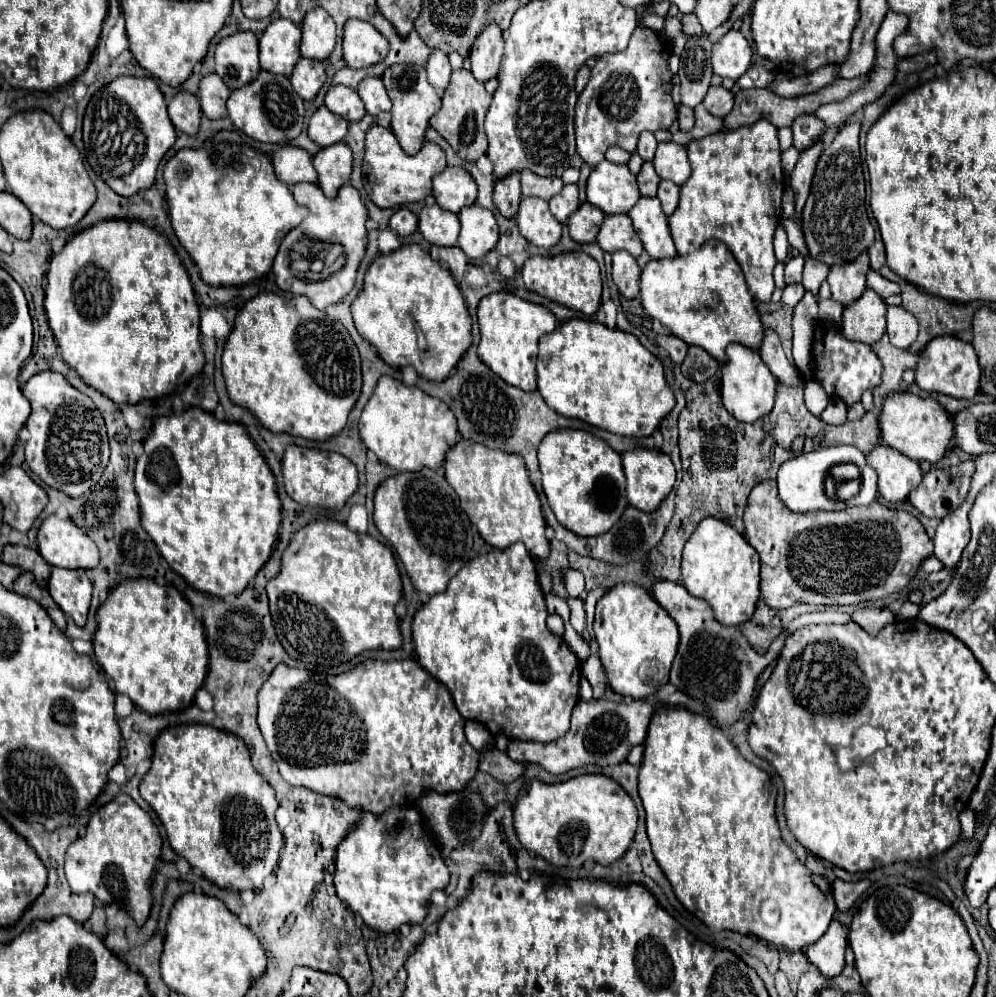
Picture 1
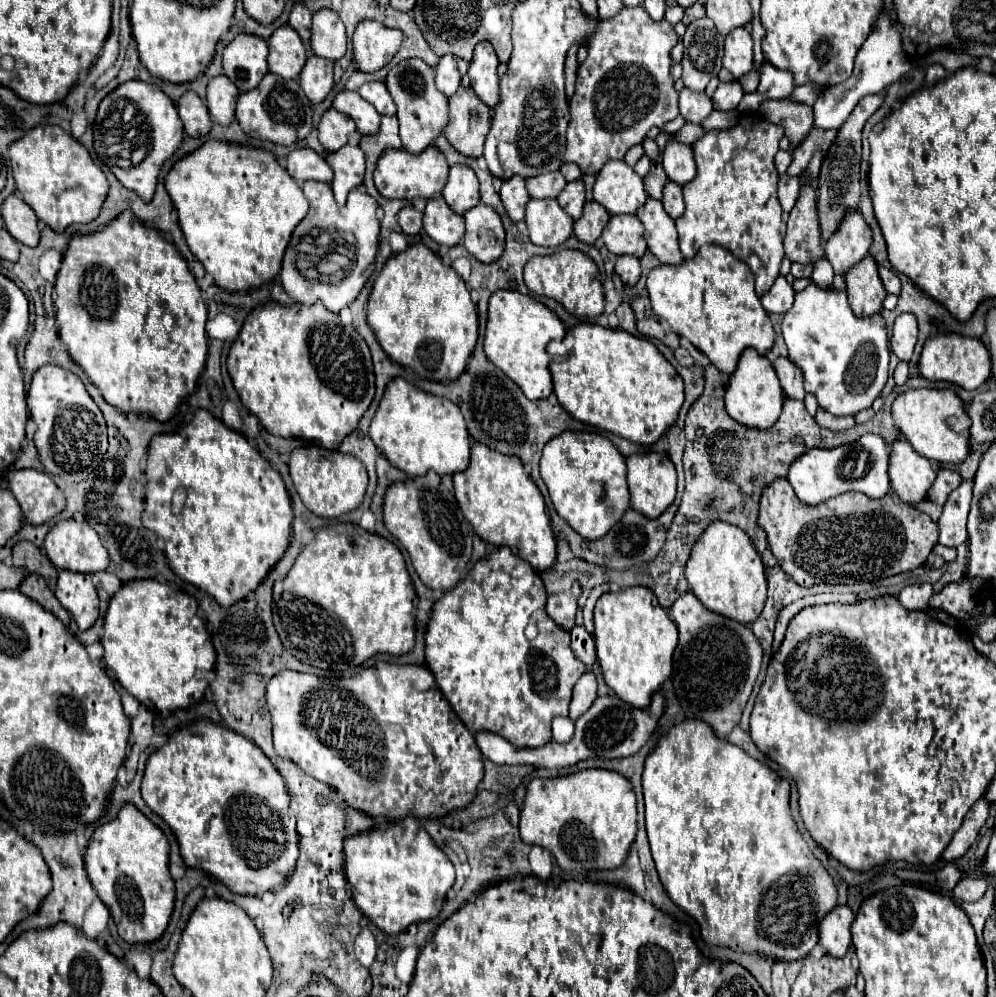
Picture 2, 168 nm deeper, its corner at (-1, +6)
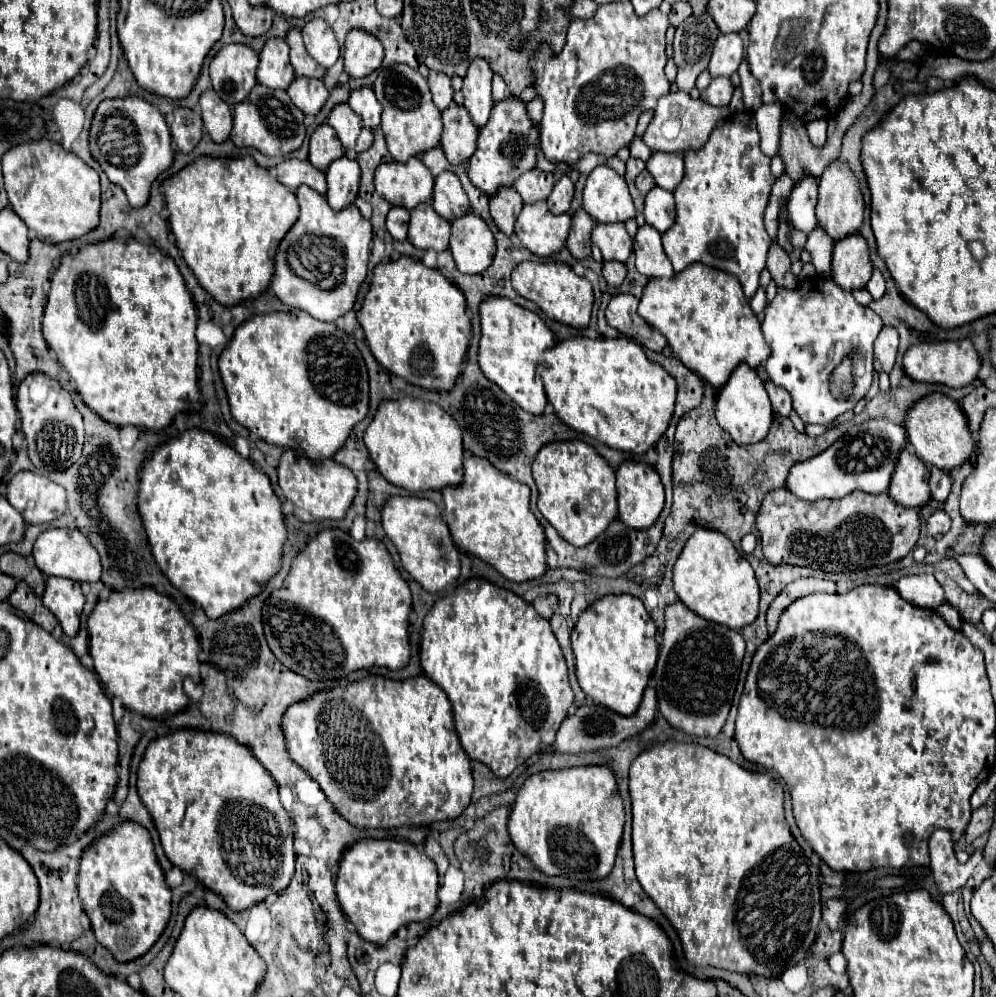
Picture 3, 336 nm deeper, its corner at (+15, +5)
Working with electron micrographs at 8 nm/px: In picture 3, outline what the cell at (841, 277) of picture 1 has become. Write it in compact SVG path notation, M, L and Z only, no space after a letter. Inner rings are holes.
M834 159L822 173L820 181L818 181L818 207L816 207L816 215L820 221L820 227L826 229L826 233L834 239L846 237L852 231L858 231L862 225L862 215L864 215L864 199L862 199L862 191L858 185L856 175L852 173L848 163L842 163L838 159Z

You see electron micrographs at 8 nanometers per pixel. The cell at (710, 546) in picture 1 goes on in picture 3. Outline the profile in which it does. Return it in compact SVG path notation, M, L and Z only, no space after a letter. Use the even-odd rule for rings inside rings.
M698 529L684 547L674 565L674 591L678 599L702 619L740 631L758 617L760 591L748 561L740 561L740 553L724 537L712 529Z

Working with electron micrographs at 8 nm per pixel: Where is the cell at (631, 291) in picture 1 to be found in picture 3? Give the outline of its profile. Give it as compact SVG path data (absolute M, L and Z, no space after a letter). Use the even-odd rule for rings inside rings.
M608 261L608 263L604 263L602 275L610 287L620 287L626 279L626 265L618 263L618 261Z

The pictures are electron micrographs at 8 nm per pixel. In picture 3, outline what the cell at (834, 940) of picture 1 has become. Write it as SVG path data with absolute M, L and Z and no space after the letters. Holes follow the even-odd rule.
M828 899L822 909L822 921L830 929L838 929L842 925L842 915L844 915L846 903L842 899Z

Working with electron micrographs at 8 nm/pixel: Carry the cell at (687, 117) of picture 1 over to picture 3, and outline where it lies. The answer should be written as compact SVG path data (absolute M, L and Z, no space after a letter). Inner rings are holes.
M674 91L658 99L654 109L654 117L642 137L642 141L652 151L668 151L668 153L682 153L688 149L700 149L706 141L710 131L716 127L716 121L722 117L722 109L706 105L702 99L692 99L686 91Z

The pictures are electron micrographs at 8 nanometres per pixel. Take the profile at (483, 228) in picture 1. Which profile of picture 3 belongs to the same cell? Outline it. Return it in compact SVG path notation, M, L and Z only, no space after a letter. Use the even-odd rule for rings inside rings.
M468 213L452 221L450 251L460 273L476 275L490 267L496 253L496 241L490 227L480 217Z

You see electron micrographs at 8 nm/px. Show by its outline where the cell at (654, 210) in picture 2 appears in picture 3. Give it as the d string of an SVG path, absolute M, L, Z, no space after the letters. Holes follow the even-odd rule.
M644 225L636 233L634 241L634 255L636 255L636 269L646 277L674 277L674 269L670 259L662 247L662 235Z

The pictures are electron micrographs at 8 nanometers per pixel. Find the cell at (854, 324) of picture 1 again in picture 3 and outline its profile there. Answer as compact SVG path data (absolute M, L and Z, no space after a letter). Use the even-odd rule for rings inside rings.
M860 231L836 241L832 255L834 281L840 283L844 291L864 289L872 275L872 261L868 253L868 243Z

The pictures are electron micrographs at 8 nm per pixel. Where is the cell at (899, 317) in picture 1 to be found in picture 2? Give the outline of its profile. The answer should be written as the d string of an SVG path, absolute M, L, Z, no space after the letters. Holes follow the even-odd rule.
M904 312L896 318L894 322L894 330L892 330L892 350L894 354L908 362L912 352L914 352L914 344L916 344L916 336L918 336L918 322L916 316L910 312Z

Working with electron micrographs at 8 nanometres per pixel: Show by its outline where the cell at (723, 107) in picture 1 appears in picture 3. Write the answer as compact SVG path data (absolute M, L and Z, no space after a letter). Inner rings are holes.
M716 77L702 91L700 99L706 101L708 105L714 105L714 107L726 107L732 99L732 93L734 93L734 85L732 85L730 77Z

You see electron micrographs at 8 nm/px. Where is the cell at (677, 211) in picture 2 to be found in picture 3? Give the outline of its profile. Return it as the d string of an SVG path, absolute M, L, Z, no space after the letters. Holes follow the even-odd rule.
M654 187L644 197L644 219L658 233L666 233L676 221L676 209L674 209L672 193L666 189Z

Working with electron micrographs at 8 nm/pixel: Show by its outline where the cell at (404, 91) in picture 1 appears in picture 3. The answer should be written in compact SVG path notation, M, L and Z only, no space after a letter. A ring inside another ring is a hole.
M394 65L382 69L374 83L376 99L382 105L382 131L386 137L388 151L394 161L408 161L418 153L426 153L440 145L442 135L442 119L440 111L432 103L428 81L408 65Z

